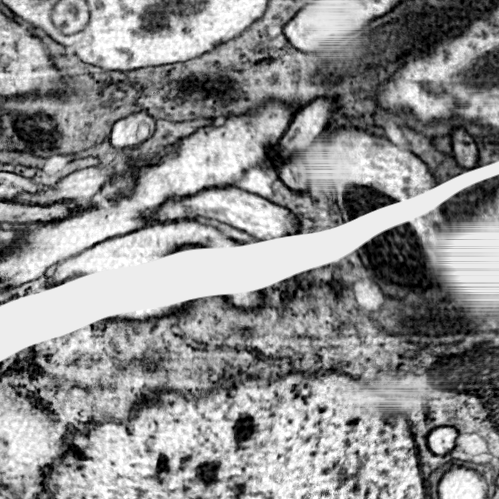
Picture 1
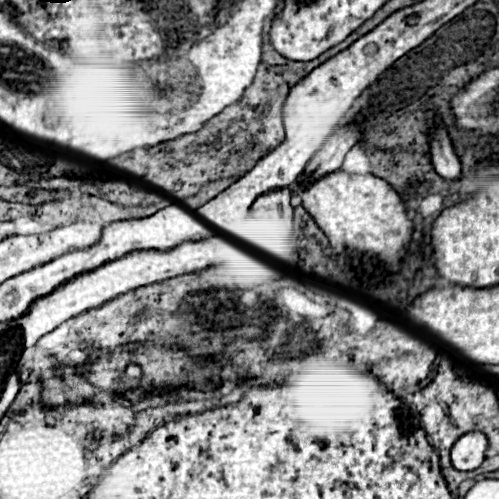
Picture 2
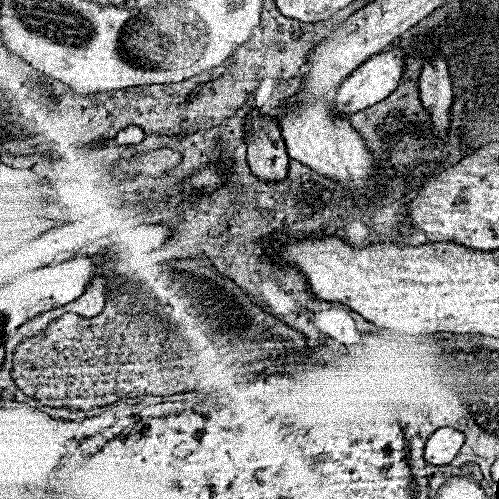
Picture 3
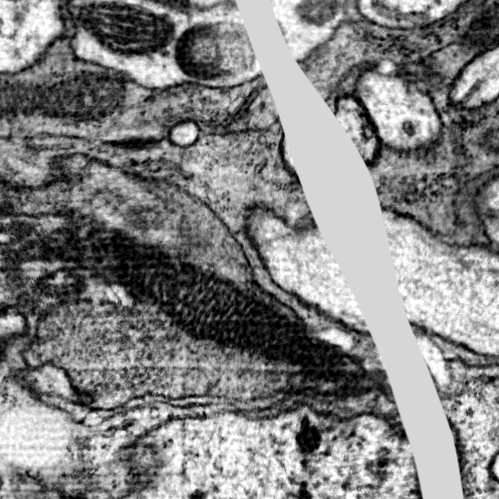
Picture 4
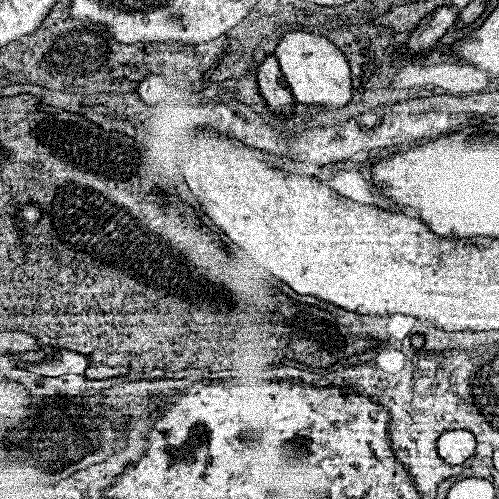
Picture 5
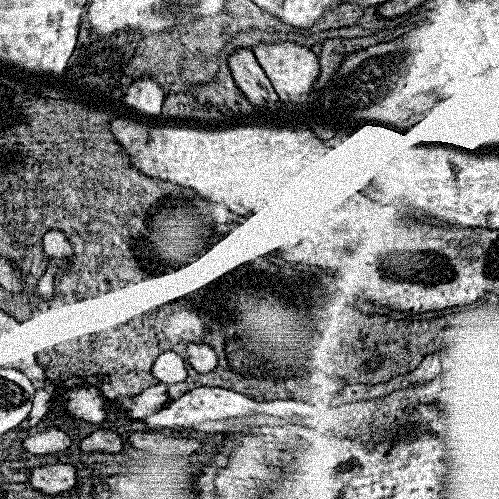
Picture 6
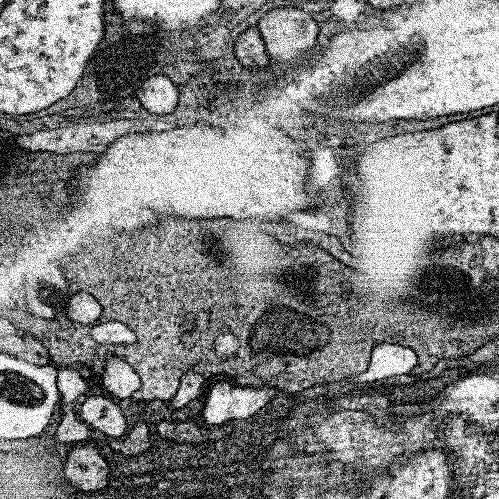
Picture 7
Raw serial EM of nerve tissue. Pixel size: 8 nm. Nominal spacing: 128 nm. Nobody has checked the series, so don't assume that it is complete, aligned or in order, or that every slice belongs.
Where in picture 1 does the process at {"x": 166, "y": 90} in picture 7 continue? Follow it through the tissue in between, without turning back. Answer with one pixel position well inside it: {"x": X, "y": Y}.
{"x": 131, "y": 132}

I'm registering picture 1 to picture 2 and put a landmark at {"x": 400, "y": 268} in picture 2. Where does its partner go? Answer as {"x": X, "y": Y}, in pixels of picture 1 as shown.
{"x": 416, "y": 234}

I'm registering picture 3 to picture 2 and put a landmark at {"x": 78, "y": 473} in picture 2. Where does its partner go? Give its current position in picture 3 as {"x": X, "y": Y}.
{"x": 55, "y": 460}

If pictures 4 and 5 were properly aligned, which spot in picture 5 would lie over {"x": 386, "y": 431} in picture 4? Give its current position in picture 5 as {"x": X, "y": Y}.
{"x": 368, "y": 394}

